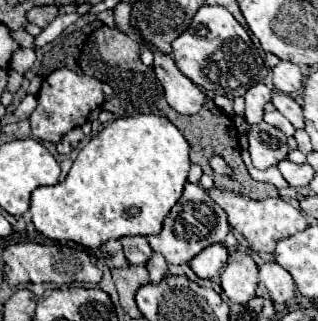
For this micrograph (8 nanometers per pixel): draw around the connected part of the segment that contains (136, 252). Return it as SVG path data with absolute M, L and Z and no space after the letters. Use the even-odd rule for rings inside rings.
M125 236L119 242L123 246L123 252L129 264L145 264L153 254L145 236Z

